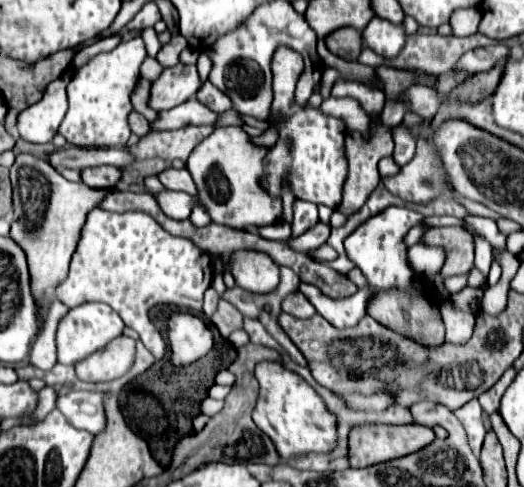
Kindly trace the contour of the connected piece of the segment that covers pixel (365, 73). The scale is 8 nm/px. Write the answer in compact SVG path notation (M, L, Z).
M319 41L319 43L317 43L317 51L319 51L321 59L323 59L329 67L335 67L335 69L343 75L343 79L347 79L347 81L361 81L361 83L367 83L367 81L375 75L373 69L369 69L369 67L357 63L357 61L345 61L345 59L335 57L333 53L329 53L325 41Z

